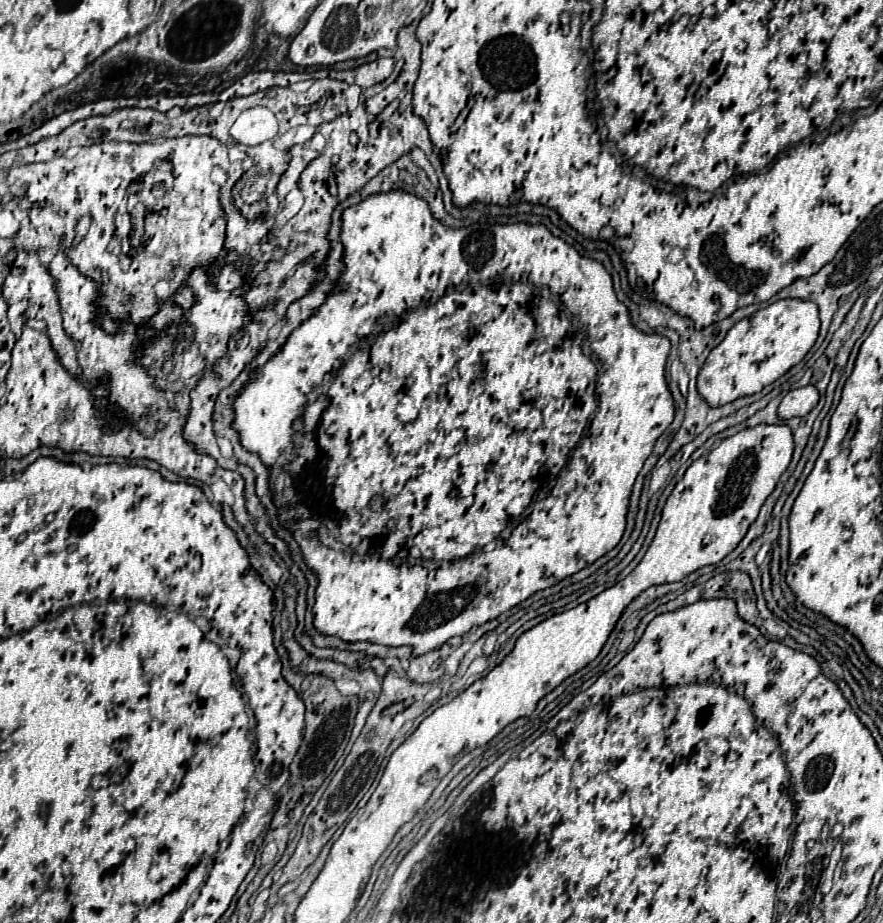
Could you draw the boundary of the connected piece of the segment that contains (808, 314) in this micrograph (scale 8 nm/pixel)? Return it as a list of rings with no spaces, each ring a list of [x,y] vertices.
[[[803,299],[775,301],[729,329],[727,337],[709,353],[705,365],[701,367],[697,391],[711,407],[759,393],[797,365],[815,345],[817,335],[819,311],[815,303]]]

